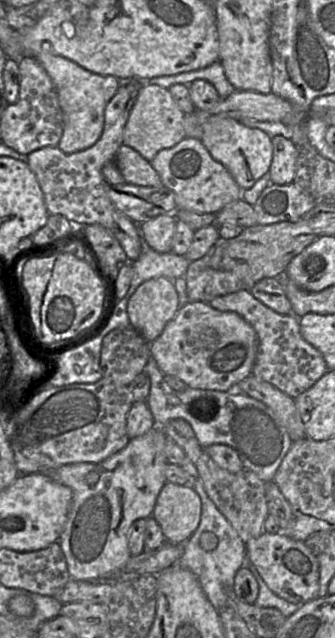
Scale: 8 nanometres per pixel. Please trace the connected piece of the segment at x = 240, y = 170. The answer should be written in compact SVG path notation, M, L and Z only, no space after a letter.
M212 116L204 124L201 142L210 155L225 166L243 191L268 174L273 158L272 138L260 129L247 127L231 117Z

